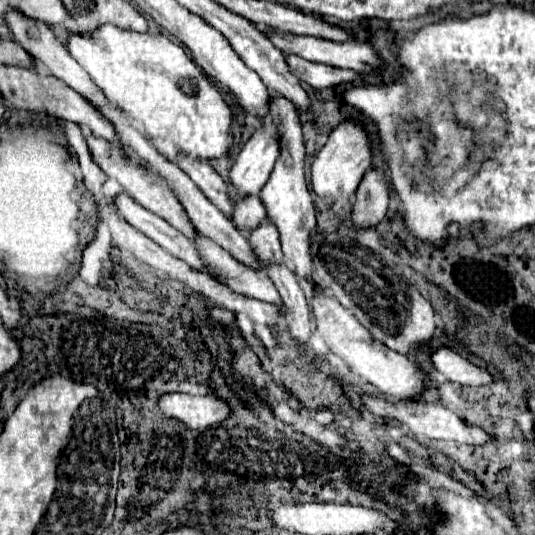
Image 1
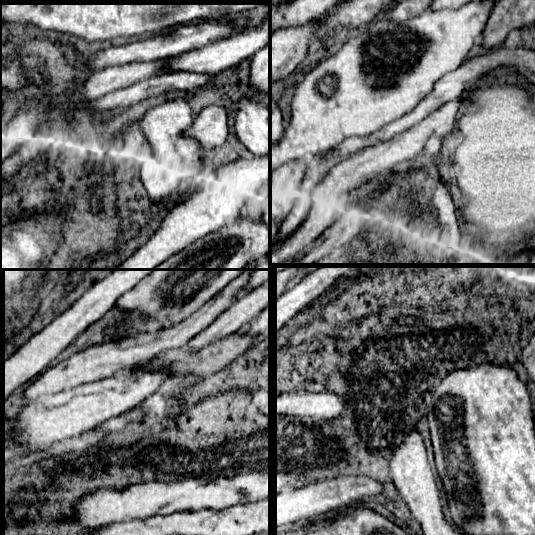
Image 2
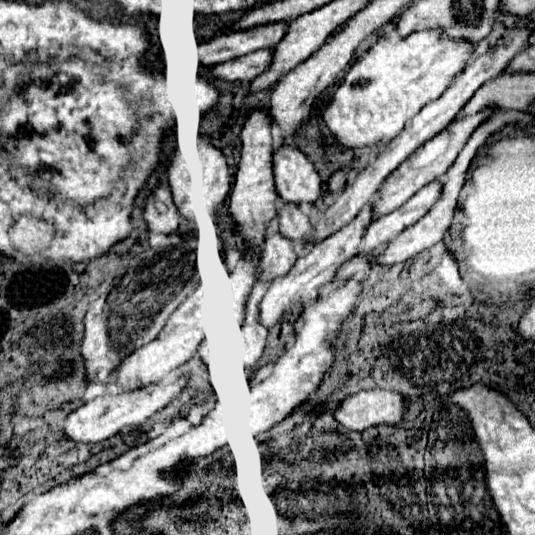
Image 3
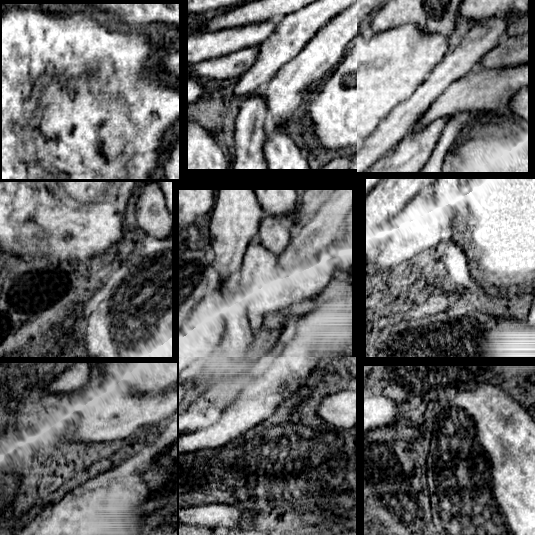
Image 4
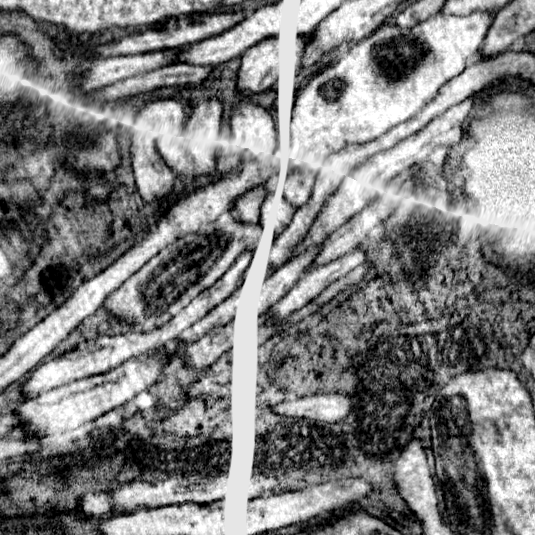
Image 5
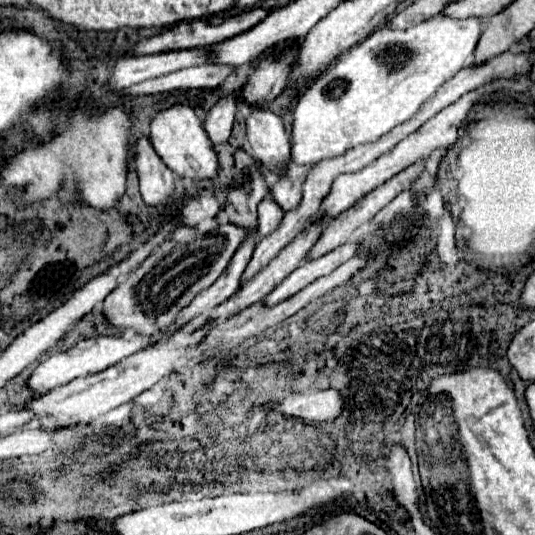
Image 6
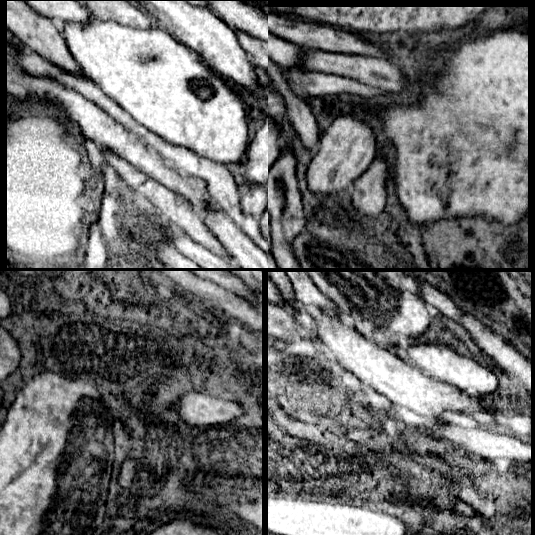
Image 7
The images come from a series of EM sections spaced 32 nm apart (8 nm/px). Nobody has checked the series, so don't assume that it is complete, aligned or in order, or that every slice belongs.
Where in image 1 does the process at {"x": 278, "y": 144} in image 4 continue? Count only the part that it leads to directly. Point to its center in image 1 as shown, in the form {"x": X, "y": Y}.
{"x": 258, "y": 154}

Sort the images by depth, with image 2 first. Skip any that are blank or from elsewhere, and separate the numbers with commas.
2, 5, 6, 7, 1, 4, 3

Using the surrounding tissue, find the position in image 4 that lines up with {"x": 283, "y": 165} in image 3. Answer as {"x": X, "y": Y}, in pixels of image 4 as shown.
{"x": 278, "y": 160}

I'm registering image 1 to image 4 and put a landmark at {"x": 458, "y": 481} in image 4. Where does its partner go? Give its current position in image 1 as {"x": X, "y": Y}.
{"x": 88, "y": 476}

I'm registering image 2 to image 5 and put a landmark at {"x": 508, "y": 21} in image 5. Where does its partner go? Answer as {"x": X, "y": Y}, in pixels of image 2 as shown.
{"x": 502, "y": 16}

